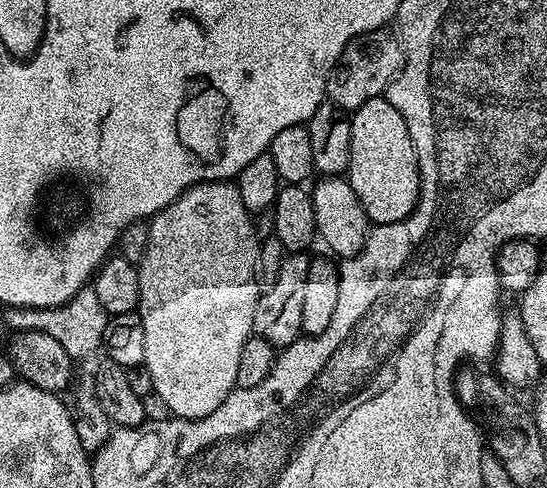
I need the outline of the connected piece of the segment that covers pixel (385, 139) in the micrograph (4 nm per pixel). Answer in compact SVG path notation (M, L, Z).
M384 97L364 101L350 115L352 145L348 180L371 224L395 223L408 218L418 203L418 158L404 125L404 117Z

